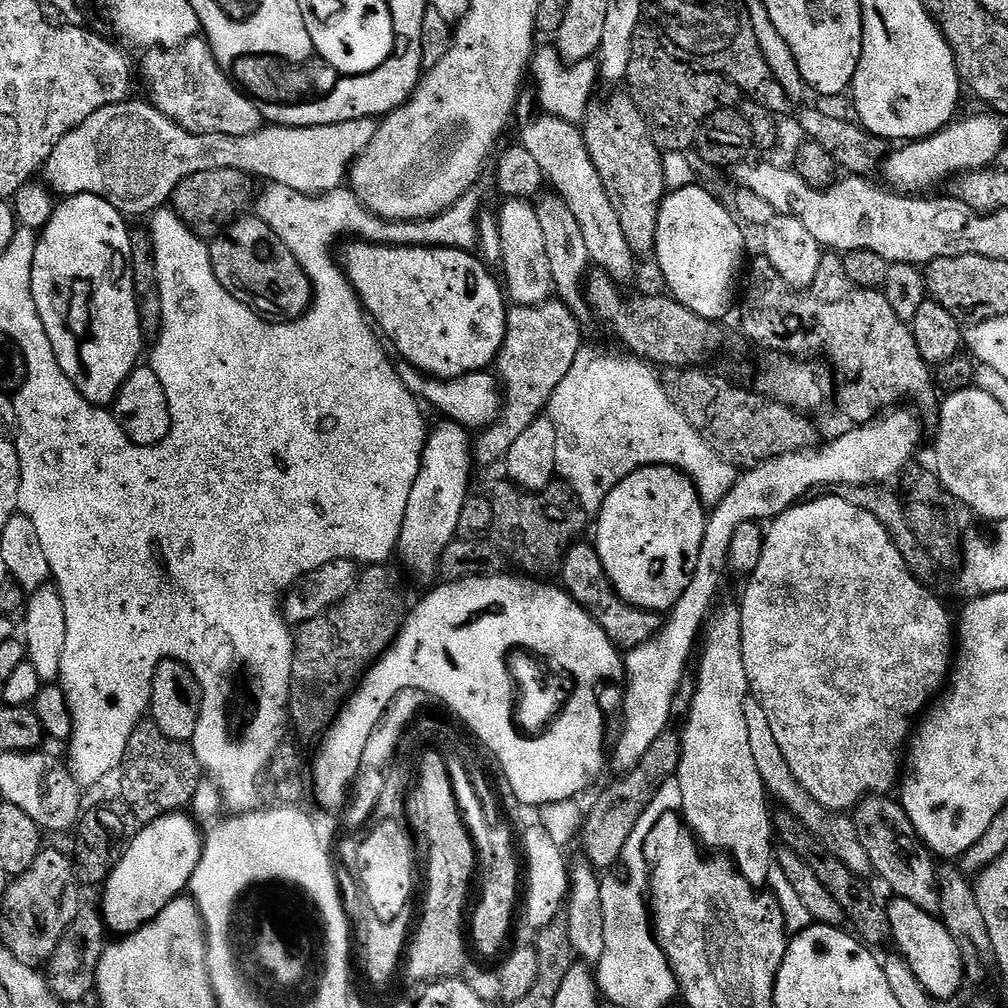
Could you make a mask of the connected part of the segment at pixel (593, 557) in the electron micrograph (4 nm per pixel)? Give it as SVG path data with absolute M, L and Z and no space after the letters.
M584 543L573 544L564 554L564 563L558 569L558 576L564 579L564 591L576 599L578 606L582 606L582 610L586 610L586 614L590 614L590 618L594 618L594 622L602 626L602 630L606 630L606 638L610 638L617 648L631 650L642 646L647 640L655 640L662 627L661 617L644 608L627 604L616 593L616 587L610 582L610 578L604 574L602 558L595 547L591 543Z

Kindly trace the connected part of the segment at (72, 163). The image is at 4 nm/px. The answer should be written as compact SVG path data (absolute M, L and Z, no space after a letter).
M129 98L123 104L111 104L90 114L82 126L66 134L66 138L54 146L54 154L50 154L44 163L42 180L57 197L94 194L110 202L110 206L124 213L125 217L147 217L171 201L178 182L202 170L242 170L253 178L261 176L268 184L290 186L290 190L298 190L298 194L321 196L345 183L352 164L364 153L366 146L374 142L378 127L373 118L358 118L350 122L309 128L261 126L254 134L245 136L199 136L180 128L173 120L167 120L151 103L136 99Z

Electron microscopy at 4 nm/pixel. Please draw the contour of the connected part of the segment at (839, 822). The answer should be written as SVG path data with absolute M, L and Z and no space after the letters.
M750 696L745 700L743 713L746 715L746 728L749 731L750 750L753 751L754 762L757 763L758 774L762 775L762 782L769 797L781 800L783 807L792 812L800 821L810 829L816 837L822 841L842 863L853 872L854 875L864 878L872 872L872 859L862 846L860 835L856 829L855 819L849 818L844 814L837 814L828 811L817 800L810 798L806 790L794 778L793 771L786 763L786 758L782 755L782 750L775 741L774 734L771 733L770 722L767 721L766 710L762 704L758 703L756 698Z

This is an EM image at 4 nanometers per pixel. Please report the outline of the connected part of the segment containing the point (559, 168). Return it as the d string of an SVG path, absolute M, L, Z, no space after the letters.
M539 115L521 130L519 143L528 151L530 158L538 162L545 181L556 195L563 198L566 206L570 206L570 214L578 218L578 227L582 229L586 250L590 250L592 264L613 280L625 282L635 274L638 256L630 250L626 234L622 234L622 222L618 222L616 207L608 197L604 179L590 158L590 150L586 150L583 131L557 116Z

